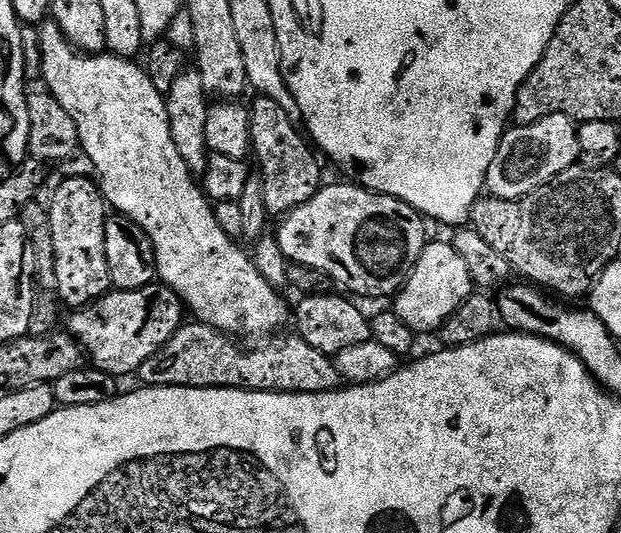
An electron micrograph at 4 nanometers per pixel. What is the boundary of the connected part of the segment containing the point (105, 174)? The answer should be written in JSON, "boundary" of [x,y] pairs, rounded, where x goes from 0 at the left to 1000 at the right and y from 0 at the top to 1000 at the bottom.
{"boundary":[[[85,43],[69,45],[60,60],[68,105],[66,150],[74,152],[72,165],[93,188],[97,201],[116,216],[126,240],[130,285],[138,285],[151,315],[150,330],[171,371],[172,386],[185,402],[217,415],[238,441],[248,465],[253,525],[283,546],[295,574],[304,585],[308,580],[324,608],[340,610],[343,617],[383,636],[422,636],[446,627],[452,619],[448,615],[464,602],[464,572],[461,580],[456,552],[425,523],[411,497],[411,484],[401,473],[396,477],[378,447],[356,432],[345,409],[345,385],[330,355],[296,306],[290,283],[283,283],[283,268],[277,268],[267,184],[251,171],[251,163],[245,163],[245,148],[238,148],[233,128],[176,96],[156,103],[127,99],[108,77],[97,51]]]}

